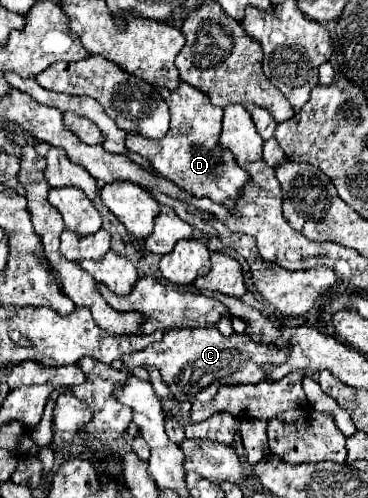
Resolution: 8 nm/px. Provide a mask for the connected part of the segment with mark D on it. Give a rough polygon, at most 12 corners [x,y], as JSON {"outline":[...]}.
{"outline":[[180,81],[158,89],[162,139],[126,149],[194,197],[226,207],[246,173],[218,147],[222,107]]}

